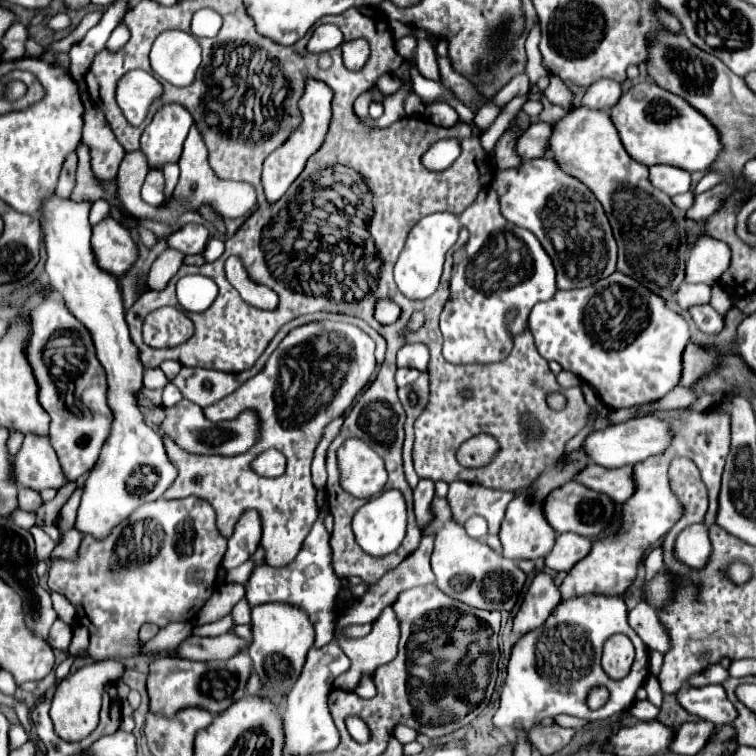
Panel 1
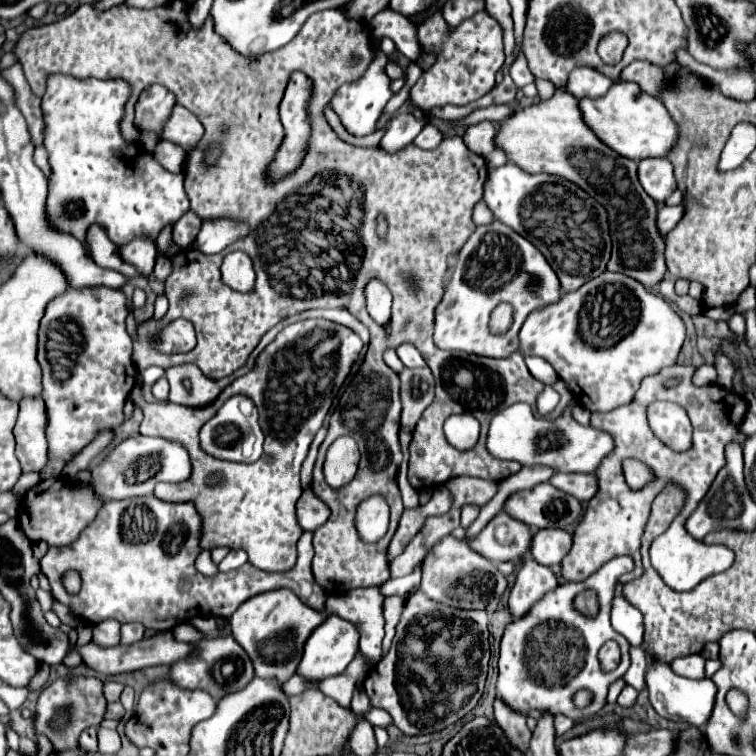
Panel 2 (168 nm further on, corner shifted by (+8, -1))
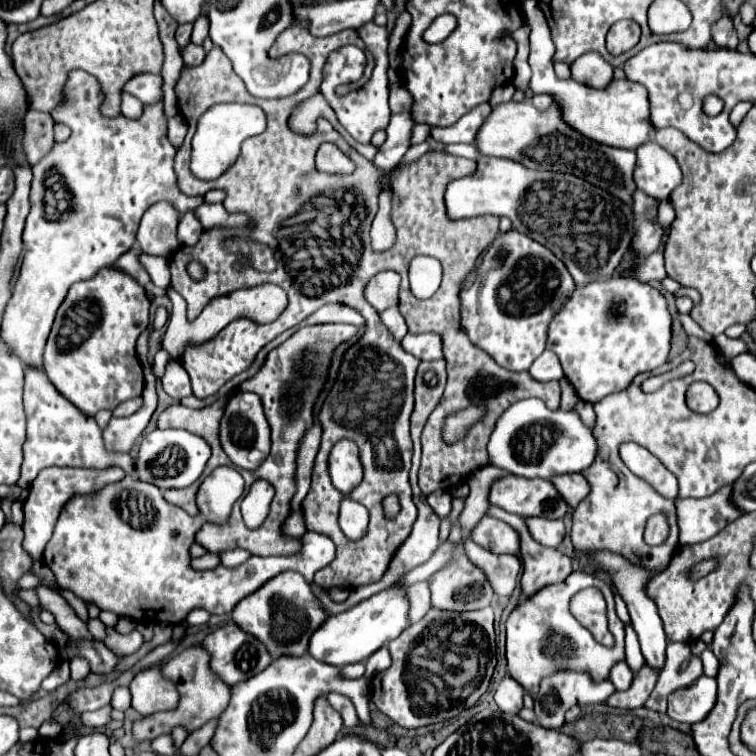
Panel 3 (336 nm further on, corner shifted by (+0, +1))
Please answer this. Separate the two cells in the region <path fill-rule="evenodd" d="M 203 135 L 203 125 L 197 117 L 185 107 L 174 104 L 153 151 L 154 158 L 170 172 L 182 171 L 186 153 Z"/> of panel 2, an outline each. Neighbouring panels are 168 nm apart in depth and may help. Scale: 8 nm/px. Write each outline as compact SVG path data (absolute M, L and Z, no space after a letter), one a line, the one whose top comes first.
M174 104L160 137L181 145L187 153L193 149L193 146L198 144L203 135L203 125L200 121L197 121L197 117L188 112L185 107Z
M160 137L153 151L154 158L170 172L182 171L186 152L181 145Z

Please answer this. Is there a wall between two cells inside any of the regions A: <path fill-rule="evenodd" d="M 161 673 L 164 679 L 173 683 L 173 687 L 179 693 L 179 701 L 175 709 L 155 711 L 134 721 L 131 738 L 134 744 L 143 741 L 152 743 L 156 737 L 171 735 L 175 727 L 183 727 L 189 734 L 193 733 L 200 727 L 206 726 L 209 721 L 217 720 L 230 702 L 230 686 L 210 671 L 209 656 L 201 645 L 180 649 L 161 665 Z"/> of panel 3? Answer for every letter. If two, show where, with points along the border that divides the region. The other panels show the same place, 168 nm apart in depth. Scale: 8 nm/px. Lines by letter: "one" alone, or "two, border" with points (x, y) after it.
A: one

